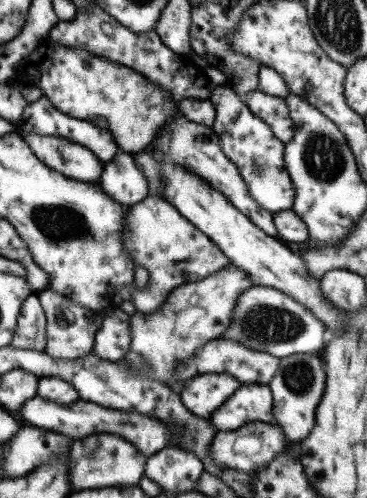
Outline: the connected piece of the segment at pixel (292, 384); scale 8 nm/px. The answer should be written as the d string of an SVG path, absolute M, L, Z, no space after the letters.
M292 354L280 357L279 367L269 381L273 397L275 423L282 429L289 444L299 444L313 429L315 412L325 391L327 370L325 362L317 354Z

